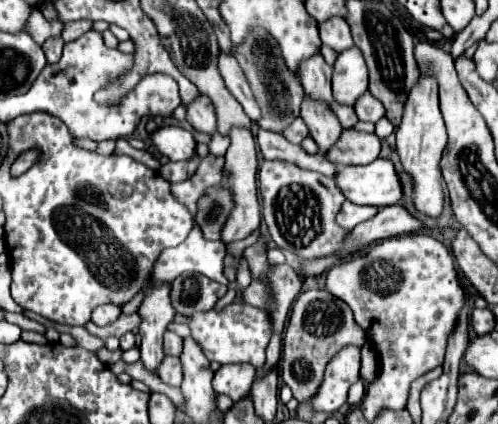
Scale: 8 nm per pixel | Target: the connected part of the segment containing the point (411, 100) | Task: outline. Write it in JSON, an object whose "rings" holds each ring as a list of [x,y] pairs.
{"rings":[[[419,71],[417,87],[413,87],[413,91],[409,91],[407,95],[403,119],[395,135],[397,135],[397,153],[401,157],[401,163],[415,181],[415,195],[413,195],[415,207],[429,217],[439,217],[443,211],[443,189],[441,189],[443,177],[441,177],[439,159],[447,145],[447,133],[439,111],[437,81],[433,79],[433,75],[423,75],[423,71]]]}

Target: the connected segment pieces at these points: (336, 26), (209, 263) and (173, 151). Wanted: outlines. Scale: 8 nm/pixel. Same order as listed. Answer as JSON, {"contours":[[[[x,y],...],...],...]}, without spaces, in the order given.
{"contours":[[[[331,17],[329,21],[321,23],[319,25],[319,37],[321,37],[321,43],[331,47],[335,53],[341,53],[341,51],[353,47],[349,25],[341,17]]],[[[193,223],[193,231],[181,245],[177,245],[175,249],[161,251],[153,267],[153,279],[171,283],[177,275],[191,271],[191,273],[203,273],[217,283],[225,283],[223,257],[225,257],[225,245],[221,241],[205,239],[197,223]]],[[[167,125],[157,129],[153,135],[153,145],[171,161],[185,161],[193,155],[195,139],[191,131],[187,131],[181,125]]]]}

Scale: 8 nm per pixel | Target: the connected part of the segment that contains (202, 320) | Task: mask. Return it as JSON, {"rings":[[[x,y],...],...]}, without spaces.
{"rings":[[[231,303],[223,309],[211,309],[205,313],[191,315],[189,319],[191,335],[199,341],[209,361],[217,361],[221,365],[225,363],[253,363],[255,369],[261,369],[265,365],[265,349],[271,339],[269,331],[269,315],[265,309],[251,307],[247,303]]]}

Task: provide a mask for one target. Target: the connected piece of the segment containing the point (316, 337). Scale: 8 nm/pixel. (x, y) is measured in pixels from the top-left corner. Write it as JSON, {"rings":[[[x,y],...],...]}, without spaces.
{"rings":[[[303,291],[291,307],[289,325],[283,335],[279,375],[283,383],[291,387],[297,401],[309,401],[317,393],[317,387],[321,387],[323,373],[331,357],[345,345],[361,347],[365,341],[365,331],[361,331],[353,319],[353,311],[341,299],[333,297],[329,291]]]}

